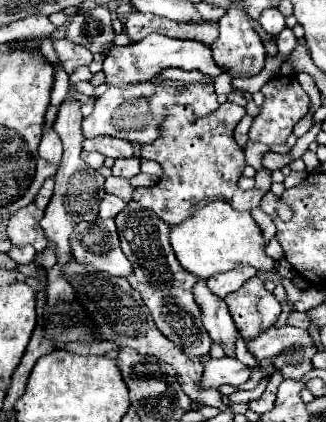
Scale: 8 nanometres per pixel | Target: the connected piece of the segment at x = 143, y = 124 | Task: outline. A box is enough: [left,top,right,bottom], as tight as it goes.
[83,82,219,144]

